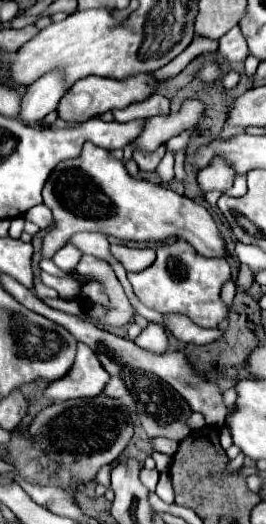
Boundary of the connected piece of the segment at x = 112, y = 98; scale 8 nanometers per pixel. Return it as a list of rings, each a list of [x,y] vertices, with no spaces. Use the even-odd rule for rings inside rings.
[[[140,73],[136,77],[128,77],[124,81],[116,81],[116,79],[106,79],[106,77],[86,77],[82,81],[78,81],[76,85],[72,85],[64,97],[58,103],[58,119],[62,121],[74,121],[74,123],[82,123],[88,121],[92,117],[98,117],[106,111],[112,109],[120,109],[130,105],[132,101],[142,101],[144,97],[152,95],[154,89],[148,89],[148,85],[144,85],[144,81],[148,81],[148,73]]]

